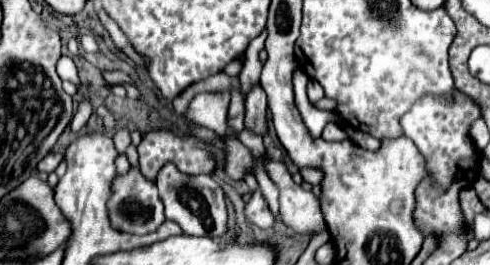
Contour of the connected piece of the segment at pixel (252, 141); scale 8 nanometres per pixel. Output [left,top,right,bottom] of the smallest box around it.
[238,129,264,157]

